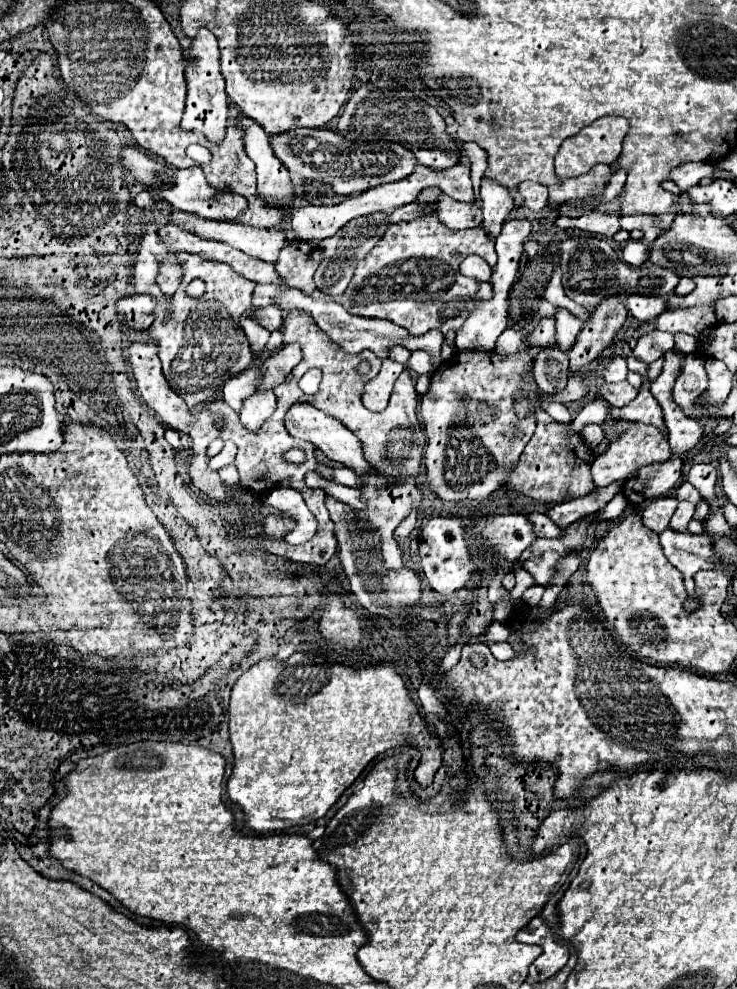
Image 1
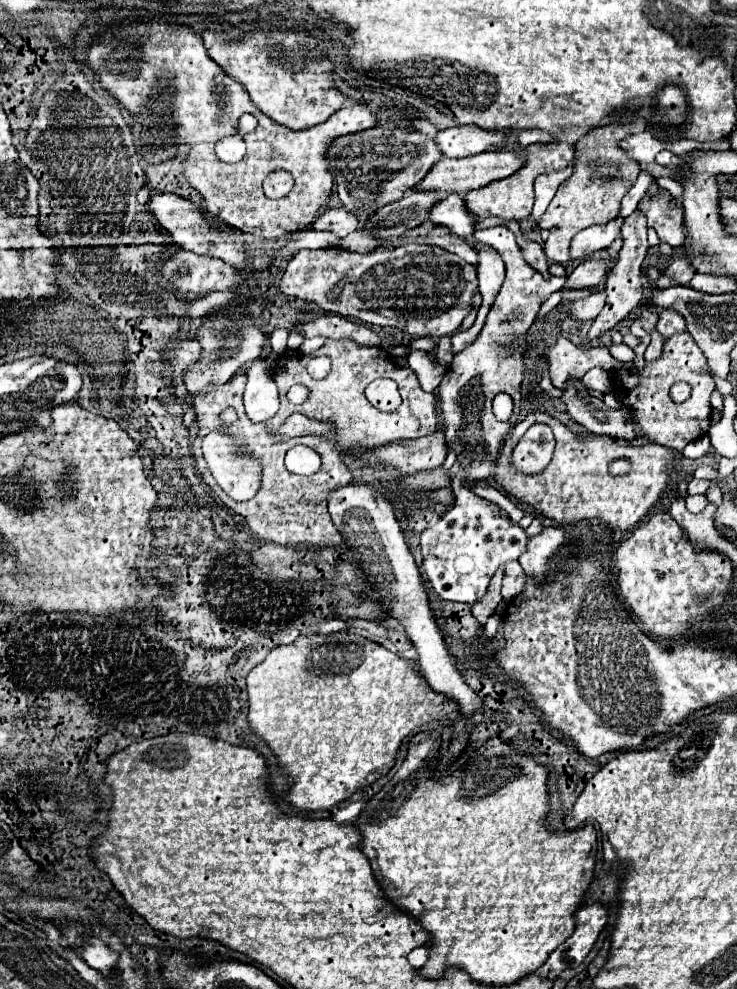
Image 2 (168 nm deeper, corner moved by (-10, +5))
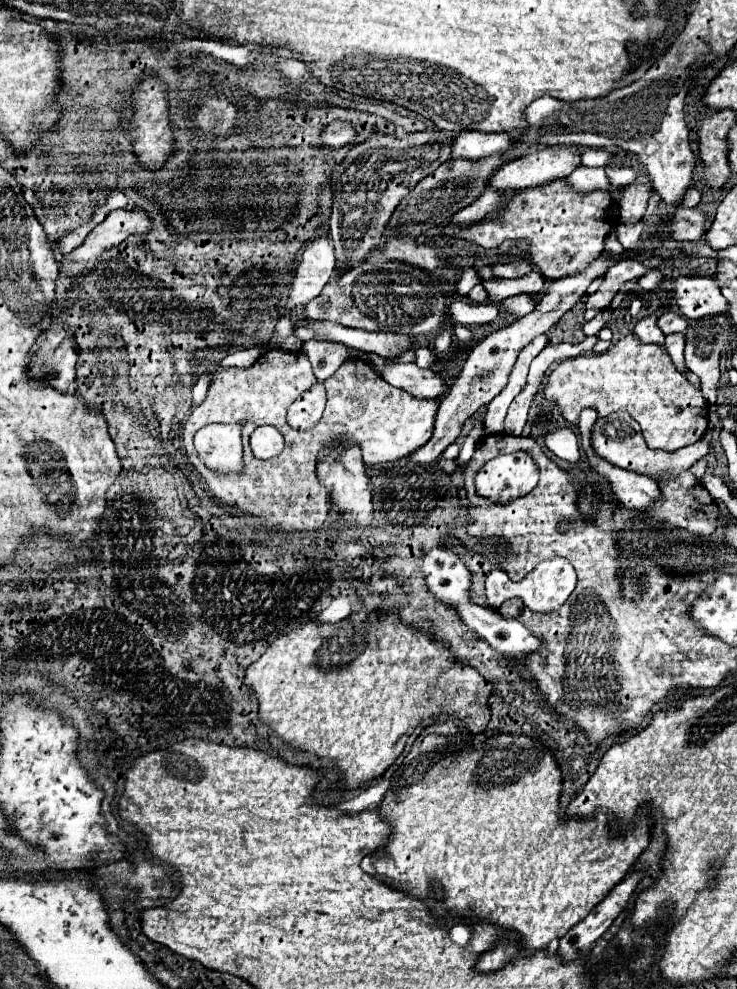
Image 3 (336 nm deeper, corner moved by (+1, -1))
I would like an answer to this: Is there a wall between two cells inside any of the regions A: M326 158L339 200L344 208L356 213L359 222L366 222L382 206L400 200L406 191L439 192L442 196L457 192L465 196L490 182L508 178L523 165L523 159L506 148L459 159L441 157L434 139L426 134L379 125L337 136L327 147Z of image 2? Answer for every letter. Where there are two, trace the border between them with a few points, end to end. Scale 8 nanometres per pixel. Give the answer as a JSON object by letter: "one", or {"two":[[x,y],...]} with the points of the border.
{"A":{"two":[[440,156],[425,173],[414,189]]}}

